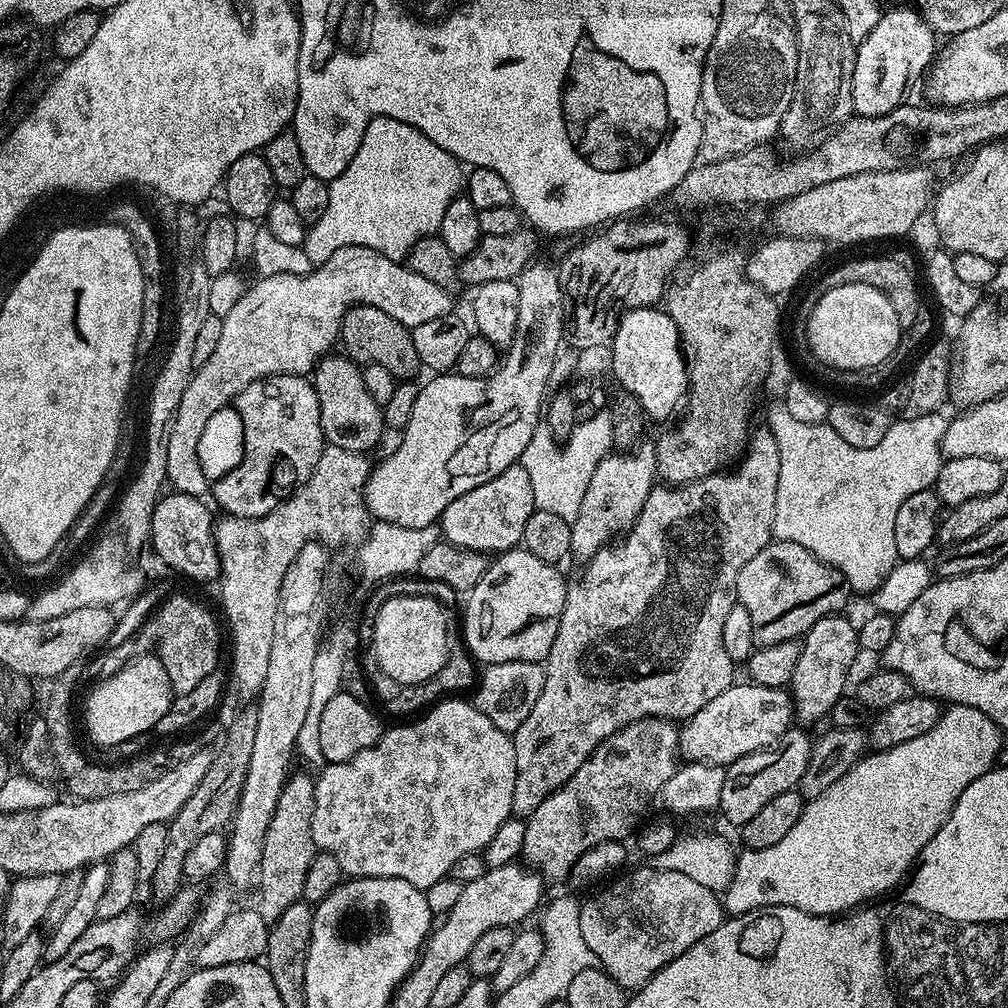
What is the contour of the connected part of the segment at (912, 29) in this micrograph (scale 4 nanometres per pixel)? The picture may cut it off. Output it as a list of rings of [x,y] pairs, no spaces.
[[[892,8],[889,12],[887,9],[881,15],[878,26],[866,34],[864,41],[855,45],[850,98],[852,111],[857,116],[881,116],[900,107],[908,83],[915,76],[923,77],[937,55],[937,33],[929,28],[919,12],[908,8]]]

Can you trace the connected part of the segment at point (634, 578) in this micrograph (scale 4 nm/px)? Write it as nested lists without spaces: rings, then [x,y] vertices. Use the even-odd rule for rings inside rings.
[[[760,426],[757,432],[755,429],[748,437],[746,448],[747,451],[739,457],[738,463],[735,465],[737,468],[734,469],[733,472],[721,470],[717,472],[715,476],[707,476],[701,480],[696,480],[692,484],[653,486],[644,503],[644,509],[637,514],[636,520],[632,523],[631,528],[623,533],[615,542],[605,544],[604,547],[599,548],[593,556],[587,557],[585,564],[588,565],[581,570],[580,577],[578,577],[576,581],[571,581],[571,583],[568,584],[568,593],[566,594],[566,602],[562,610],[562,618],[558,622],[558,634],[554,634],[554,646],[550,646],[548,659],[543,661],[544,685],[542,686],[542,694],[538,694],[538,702],[534,702],[534,710],[530,710],[530,715],[526,717],[526,722],[522,722],[522,726],[518,726],[518,730],[512,736],[512,745],[514,746],[514,754],[516,755],[516,777],[514,778],[514,802],[512,803],[512,810],[517,817],[527,818],[534,810],[538,810],[539,804],[554,790],[558,790],[562,787],[574,774],[574,770],[578,770],[578,766],[582,766],[582,762],[586,762],[586,758],[590,758],[590,754],[594,754],[594,750],[598,745],[606,738],[613,736],[618,730],[630,726],[635,720],[649,720],[651,716],[673,722],[683,722],[691,718],[694,714],[698,714],[698,710],[702,710],[702,706],[706,706],[706,702],[711,702],[713,698],[718,698],[718,694],[722,694],[722,690],[726,690],[733,684],[734,676],[732,676],[732,668],[734,668],[734,661],[732,661],[730,654],[726,654],[726,650],[722,647],[722,622],[726,618],[726,614],[730,614],[732,605],[737,603],[736,583],[738,582],[738,574],[742,570],[742,566],[746,566],[746,562],[750,562],[750,558],[754,558],[754,554],[758,554],[758,550],[762,550],[767,544],[773,543],[772,523],[774,522],[774,502],[776,501],[776,491],[778,490],[778,446],[777,443],[774,442],[772,431],[766,426]]]

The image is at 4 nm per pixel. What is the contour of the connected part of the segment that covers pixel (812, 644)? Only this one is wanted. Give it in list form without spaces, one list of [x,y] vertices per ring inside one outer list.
[[[844,614],[827,616],[804,633],[798,654],[798,666],[794,666],[790,695],[794,716],[797,721],[812,724],[831,713],[834,702],[845,695],[848,684],[848,671],[861,651],[857,636],[857,625],[851,624]]]

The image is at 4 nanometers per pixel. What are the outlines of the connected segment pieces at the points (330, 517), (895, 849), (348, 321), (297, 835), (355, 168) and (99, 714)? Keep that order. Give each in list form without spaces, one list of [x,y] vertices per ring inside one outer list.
[[[325,443],[318,458],[318,466],[314,466],[314,474],[310,474],[308,481],[301,488],[297,488],[288,499],[270,510],[270,514],[258,518],[238,518],[224,514],[215,521],[216,545],[220,555],[220,600],[224,603],[224,616],[228,619],[229,630],[232,631],[232,680],[242,695],[255,697],[266,678],[282,578],[286,578],[290,562],[298,558],[298,550],[302,550],[302,546],[312,540],[329,546],[344,544],[349,540],[356,546],[368,535],[370,513],[364,500],[364,487],[373,469],[373,465],[368,464],[368,459],[363,452],[342,450],[342,446]]]
[[[953,704],[941,711],[940,717],[926,734],[922,734],[918,738],[910,738],[910,742],[902,742],[902,746],[894,746],[885,752],[872,752],[857,759],[852,769],[846,774],[842,774],[842,778],[838,778],[838,782],[834,782],[834,786],[822,790],[822,794],[818,794],[818,798],[805,803],[798,822],[794,822],[794,827],[786,833],[786,838],[774,842],[774,846],[744,850],[737,855],[734,878],[728,889],[722,893],[725,913],[728,916],[741,916],[752,911],[753,908],[765,908],[773,904],[774,906],[794,906],[798,910],[809,912],[815,916],[835,917],[837,914],[847,914],[891,893],[905,879],[909,869],[915,865],[926,842],[930,842],[930,838],[934,838],[934,834],[938,834],[938,830],[942,830],[946,818],[950,818],[950,810],[954,810],[958,798],[962,798],[962,790],[966,790],[966,786],[970,786],[970,782],[974,782],[974,778],[982,778],[982,774],[986,774],[994,767],[996,755],[1002,743],[1000,735],[1002,735],[1000,725],[994,723],[986,714],[982,714],[982,710],[968,708],[965,704]]]
[[[354,305],[342,318],[339,343],[344,344],[342,352],[349,360],[355,360],[361,366],[366,364],[386,366],[386,370],[390,370],[390,374],[394,374],[400,382],[411,381],[412,375],[422,368],[418,350],[414,350],[412,329],[398,322],[398,318],[390,318],[390,314],[378,310],[378,306]]]
[[[293,771],[282,786],[282,794],[278,794],[278,806],[274,810],[274,818],[270,818],[266,838],[262,842],[262,858],[258,869],[260,897],[254,901],[254,907],[270,926],[282,918],[287,908],[302,900],[306,870],[310,870],[310,862],[318,851],[312,833],[315,789],[316,781],[311,775],[308,777],[304,772]]]
[[[375,116],[366,126],[366,134],[362,134],[362,142],[346,170],[338,174],[329,183],[330,206],[322,213],[322,218],[307,229],[302,247],[313,266],[325,264],[338,250],[346,246],[366,246],[378,254],[391,260],[403,261],[410,249],[422,238],[435,236],[442,226],[442,218],[446,214],[446,206],[461,191],[462,165],[442,146],[434,146],[422,130],[410,126],[406,122],[398,122],[398,118]]]
[[[139,656],[131,660],[118,674],[99,681],[84,704],[84,728],[96,744],[112,748],[115,744],[124,744],[143,732],[152,732],[157,722],[170,710],[174,693],[170,686],[170,674],[158,657]]]

